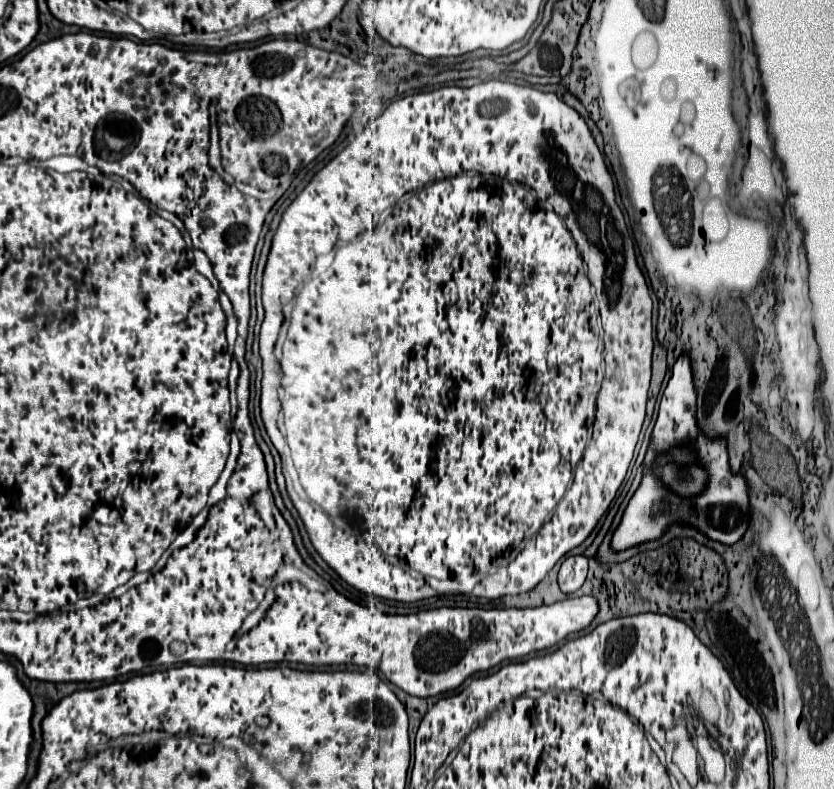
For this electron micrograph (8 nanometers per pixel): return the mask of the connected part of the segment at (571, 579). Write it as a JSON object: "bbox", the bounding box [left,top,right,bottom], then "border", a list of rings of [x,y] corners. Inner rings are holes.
{"bbox":[557,555,587,595],"border":[[[583,555],[567,557],[561,563],[561,569],[559,569],[559,575],[557,575],[559,589],[567,595],[575,593],[583,585],[585,575],[587,575],[587,557],[583,557]]]}

